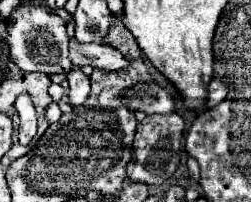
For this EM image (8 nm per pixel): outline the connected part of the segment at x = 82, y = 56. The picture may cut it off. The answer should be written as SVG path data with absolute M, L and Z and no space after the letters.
M75 38L69 40L69 58L75 66L89 64L101 70L123 70L129 66L129 58L123 58L115 48L103 44L82 44Z

